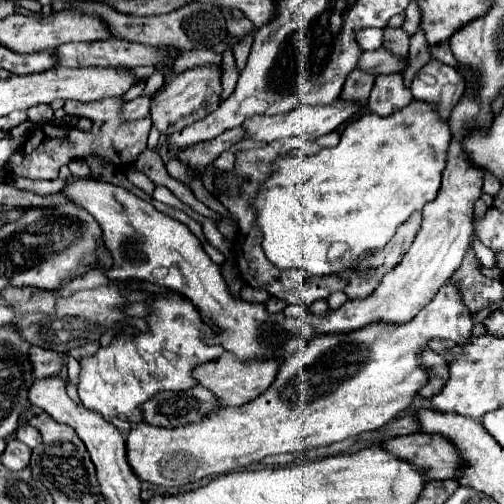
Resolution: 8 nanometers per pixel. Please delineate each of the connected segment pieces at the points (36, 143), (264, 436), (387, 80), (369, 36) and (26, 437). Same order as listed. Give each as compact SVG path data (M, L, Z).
M122 96L98 100L98 114L92 116L94 128L92 132L80 132L76 128L68 128L62 124L38 124L32 128L28 142L22 150L18 150L10 158L10 172L14 176L24 178L58 178L58 170L62 164L68 164L72 158L84 158L86 154L100 154L106 162L114 164L116 168L122 168L126 164L132 164L136 156L146 148L146 138L150 132L150 116L126 122L122 120Z
M444 284L438 294L418 312L418 316L408 324L402 324L400 328L384 328L384 324L372 324L368 328L362 328L360 332L344 336L312 338L306 348L284 360L276 382L262 396L240 408L224 408L212 416L206 416L202 422L188 424L184 428L156 428L150 424L134 424L126 438L128 462L134 474L146 482L162 486L186 486L204 478L232 472L270 454L302 452L318 446L328 446L368 430L376 430L404 412L410 406L414 394L426 384L426 364L422 364L418 358L420 348L426 346L426 340L446 338L464 344L472 334L472 326L472 314L460 300L458 288L452 284Z
M386 74L386 76L376 76L370 100L368 100L368 110L380 116L394 114L396 110L408 106L412 100L410 90L404 88L402 74Z
M362 28L356 32L356 42L362 50L378 50L382 46L382 30L380 28Z
M22 424L22 426L18 428L16 436L18 436L20 442L24 442L24 444L30 446L30 448L36 448L36 446L42 444L42 436L40 436L40 432L38 432L36 428L32 428L30 424Z

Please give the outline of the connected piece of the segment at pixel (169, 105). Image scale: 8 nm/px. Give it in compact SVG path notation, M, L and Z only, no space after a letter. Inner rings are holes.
M202 64L202 66L188 68L182 74L178 74L164 88L162 94L154 96L150 108L152 122L162 134L174 134L188 126L188 116L192 118L192 122L196 122L208 116L210 112L214 112L220 106L220 94L222 94L222 70L218 64Z

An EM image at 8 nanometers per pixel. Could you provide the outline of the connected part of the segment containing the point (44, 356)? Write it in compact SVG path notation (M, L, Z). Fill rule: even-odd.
M32 346L32 366L34 366L36 378L58 376L60 370L64 368L64 354L56 350Z

